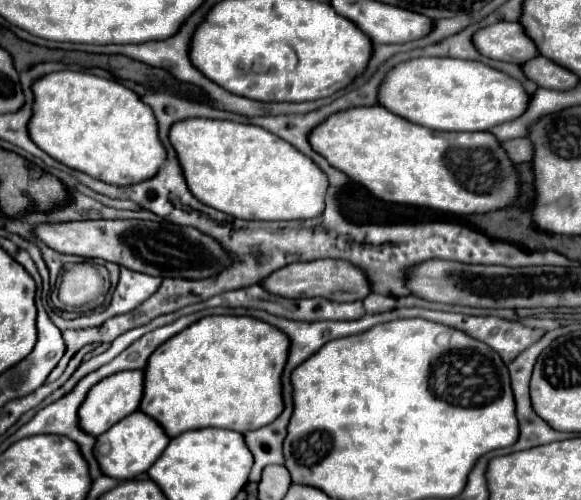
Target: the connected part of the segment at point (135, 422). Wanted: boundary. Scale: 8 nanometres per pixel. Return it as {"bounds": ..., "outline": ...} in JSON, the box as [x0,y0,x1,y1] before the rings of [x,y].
{"bounds":[97,410,169,480],"outline":[[[137,410],[137,412],[129,414],[127,418],[123,418],[121,422],[117,422],[107,432],[103,432],[97,438],[97,442],[111,444],[111,452],[97,458],[101,472],[115,480],[131,480],[131,478],[147,472],[147,468],[151,468],[151,464],[161,456],[163,448],[167,448],[169,436],[159,428],[159,424],[155,424],[149,416],[145,416],[143,412]]]}

